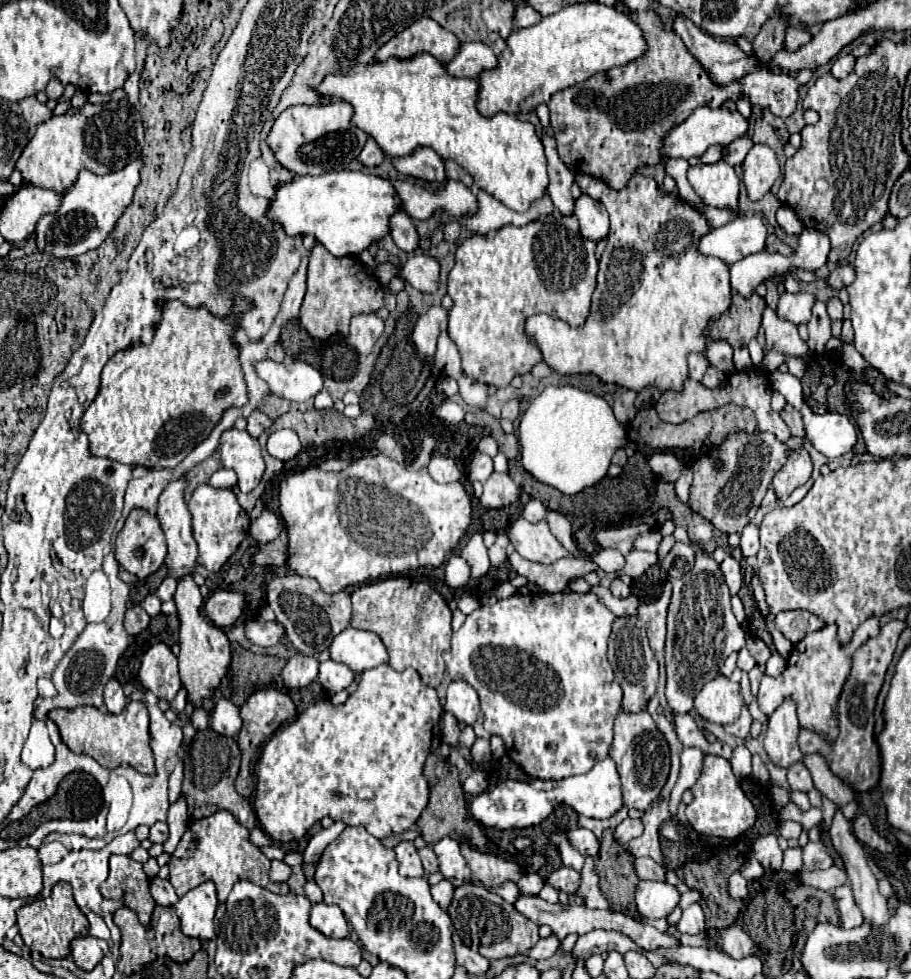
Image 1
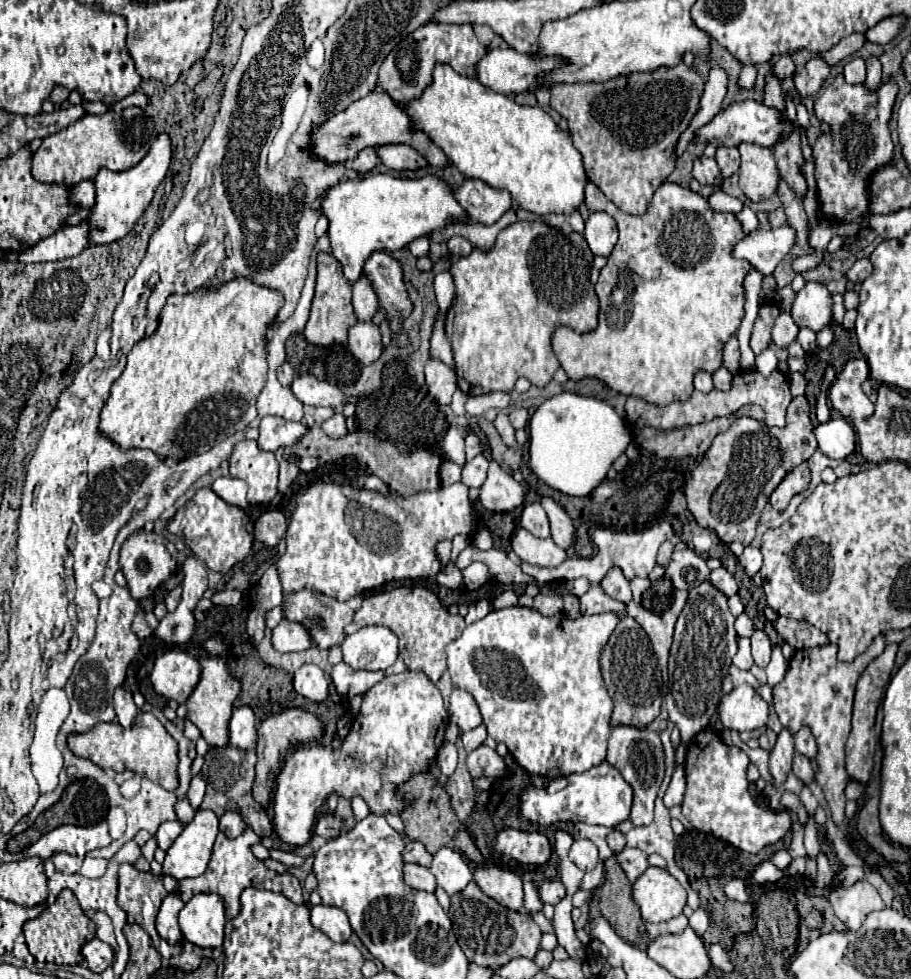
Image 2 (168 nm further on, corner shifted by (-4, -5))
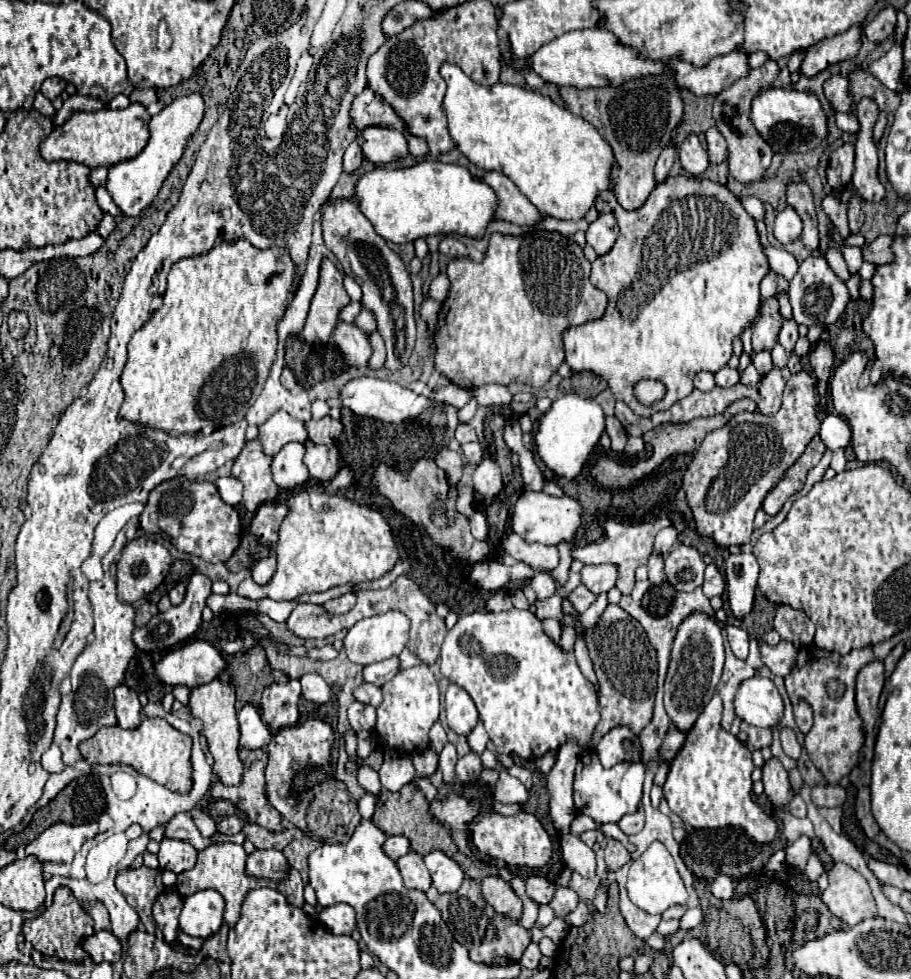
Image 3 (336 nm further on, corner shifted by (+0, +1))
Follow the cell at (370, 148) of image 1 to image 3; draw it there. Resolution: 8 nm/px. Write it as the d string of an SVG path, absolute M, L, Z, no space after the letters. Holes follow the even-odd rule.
M357 142L349 144L349 148L347 148L347 150L345 150L345 154L343 154L343 172L353 174L353 172L361 166L361 160L363 160L361 146L359 146Z

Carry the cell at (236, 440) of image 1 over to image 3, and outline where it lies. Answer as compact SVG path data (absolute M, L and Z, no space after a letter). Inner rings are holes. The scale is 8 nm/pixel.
M259 440L247 442L233 464L233 476L245 486L243 504L251 512L255 512L265 502L273 502L279 492L277 484L271 478L269 466L271 456L263 454Z

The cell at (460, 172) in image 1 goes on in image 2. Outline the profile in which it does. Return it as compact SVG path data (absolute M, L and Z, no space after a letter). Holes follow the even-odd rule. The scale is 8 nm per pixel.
M371 92L365 98L349 104L345 110L333 114L323 124L319 124L311 134L309 150L315 158L327 164L341 164L341 162L355 160L355 154L359 154L359 150L363 150L365 146L379 148L385 144L409 144L419 154L423 154L431 166L435 168L449 166L449 158L443 154L441 148L429 142L425 134L409 130L409 116L403 110L399 110L391 100L391 96L385 92Z

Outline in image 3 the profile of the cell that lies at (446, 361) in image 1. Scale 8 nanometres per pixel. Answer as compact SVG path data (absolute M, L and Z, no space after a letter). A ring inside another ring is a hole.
M425 298L421 304L421 318L427 322L429 330L435 330L437 326L437 312L439 312L439 304L433 298Z

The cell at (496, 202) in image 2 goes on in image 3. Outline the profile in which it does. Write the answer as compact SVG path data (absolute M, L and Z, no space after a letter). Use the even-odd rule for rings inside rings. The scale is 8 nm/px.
M487 172L483 180L497 192L499 220L509 220L519 226L533 226L543 220L543 214L527 200L525 194L519 192L519 188L513 184L511 178L507 178L501 172Z

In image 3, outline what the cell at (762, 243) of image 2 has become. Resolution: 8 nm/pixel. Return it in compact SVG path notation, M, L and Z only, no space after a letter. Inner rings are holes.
M787 206L783 212L777 214L773 234L781 244L789 244L789 242L797 240L801 236L801 230L803 230L803 222L791 206Z

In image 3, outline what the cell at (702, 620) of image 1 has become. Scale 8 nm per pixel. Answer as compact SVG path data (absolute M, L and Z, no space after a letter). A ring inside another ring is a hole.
M691 614L687 620L683 620L673 642L671 664L665 680L665 708L677 728L689 730L695 724L715 692L715 686L723 672L723 662L723 636L717 622L707 614Z

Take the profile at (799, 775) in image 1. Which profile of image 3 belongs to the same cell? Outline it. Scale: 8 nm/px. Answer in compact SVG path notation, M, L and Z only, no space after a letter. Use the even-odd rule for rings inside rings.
M779 728L779 738L781 738L781 746L783 746L785 754L791 756L793 760L797 760L801 754L801 746L797 742L795 732L791 728Z

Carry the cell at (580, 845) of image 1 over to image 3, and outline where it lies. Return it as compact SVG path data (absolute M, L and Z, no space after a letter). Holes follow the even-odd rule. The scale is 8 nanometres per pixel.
M567 834L561 838L561 854L563 854L563 862L567 868L571 868L573 872L581 874L583 878L593 878L595 876L595 852L581 842L577 836Z

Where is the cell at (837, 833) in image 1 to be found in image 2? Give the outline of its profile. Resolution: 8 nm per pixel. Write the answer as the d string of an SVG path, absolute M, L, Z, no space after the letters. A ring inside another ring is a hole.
M879 634L871 642L869 650L865 650L861 656L857 656L853 662L839 662L837 660L837 646L825 644L809 650L797 650L789 662L785 678L773 688L773 708L779 718L779 722L791 730L797 732L805 726L811 728L815 740L817 740L817 782L823 784L823 792L833 816L833 822L839 828L845 828L845 784L849 782L849 776L845 772L845 740L851 732L851 708L853 708L853 694L855 684L865 670L865 666L877 658L885 648L885 638Z

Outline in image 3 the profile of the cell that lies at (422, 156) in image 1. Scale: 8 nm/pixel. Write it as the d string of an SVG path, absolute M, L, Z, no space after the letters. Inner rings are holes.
M371 126L365 128L359 134L361 150L369 162L375 166L379 164L389 164L393 160L405 158L407 152L407 140L403 132L395 128L385 128L385 126Z

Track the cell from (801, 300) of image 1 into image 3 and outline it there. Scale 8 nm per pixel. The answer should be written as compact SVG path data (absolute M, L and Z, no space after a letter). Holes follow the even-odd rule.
M809 256L801 262L799 272L793 276L787 294L793 306L795 322L805 326L831 326L837 322L837 318L845 312L845 306L849 304L849 290L845 282L831 270L823 256Z

